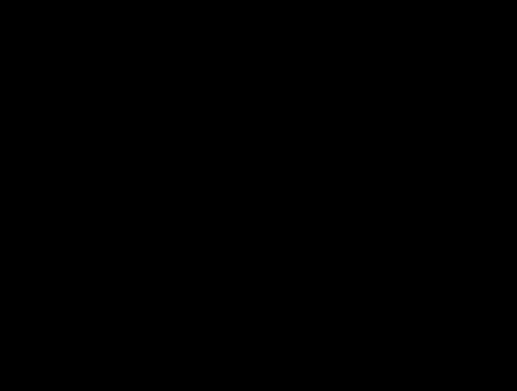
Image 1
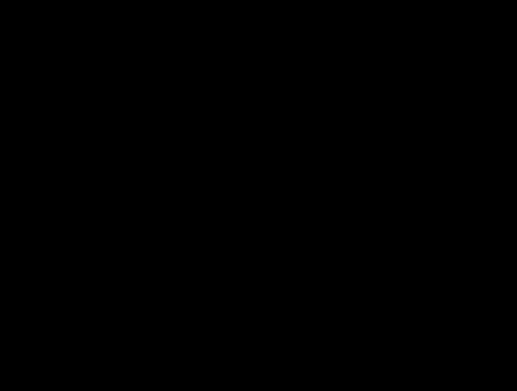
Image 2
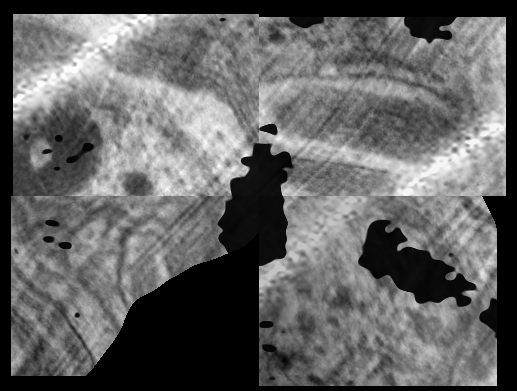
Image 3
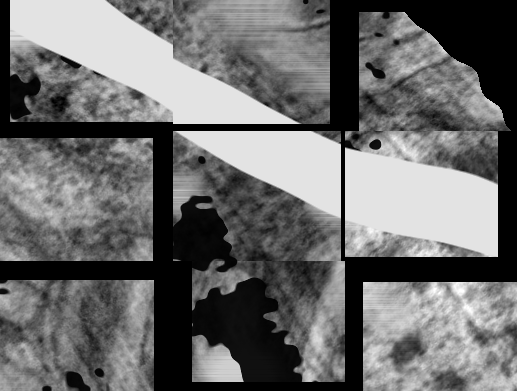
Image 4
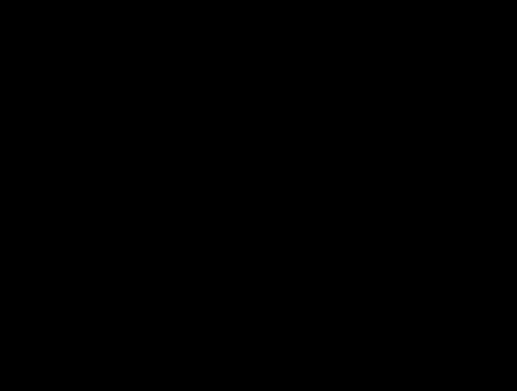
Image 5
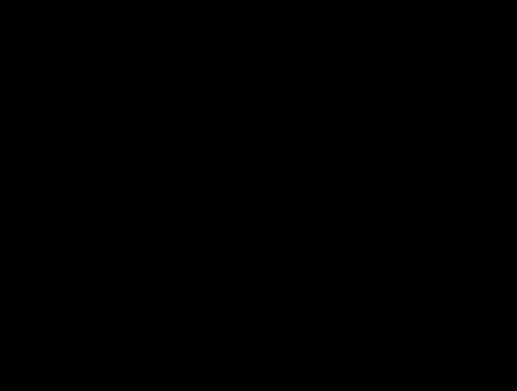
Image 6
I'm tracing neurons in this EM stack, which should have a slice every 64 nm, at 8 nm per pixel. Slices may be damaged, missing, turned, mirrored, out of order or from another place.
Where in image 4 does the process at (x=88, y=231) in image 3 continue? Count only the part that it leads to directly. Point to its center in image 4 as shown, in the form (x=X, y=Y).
(x=286, y=63)

